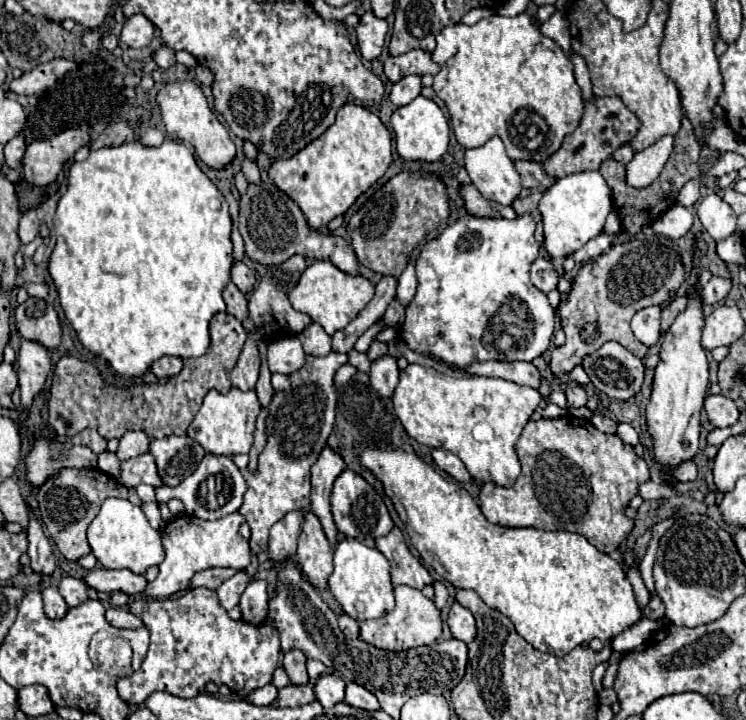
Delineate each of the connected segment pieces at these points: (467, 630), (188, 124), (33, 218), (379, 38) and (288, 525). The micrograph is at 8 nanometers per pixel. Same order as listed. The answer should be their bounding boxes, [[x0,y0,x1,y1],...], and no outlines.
[[448,603,476,643],[158,81,236,169],[18,209,40,245],[356,11,388,61],[270,511,304,563]]

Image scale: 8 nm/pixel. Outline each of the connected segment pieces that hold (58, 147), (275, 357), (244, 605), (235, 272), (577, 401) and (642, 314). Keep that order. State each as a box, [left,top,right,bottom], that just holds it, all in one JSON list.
[[26,129,90,185],[266,337,306,375],[240,581,268,625],[230,261,254,293],[564,385,588,409],[632,307,660,347]]

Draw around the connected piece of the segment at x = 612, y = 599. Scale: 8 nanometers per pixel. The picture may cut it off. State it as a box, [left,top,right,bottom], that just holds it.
[360,447,642,657]

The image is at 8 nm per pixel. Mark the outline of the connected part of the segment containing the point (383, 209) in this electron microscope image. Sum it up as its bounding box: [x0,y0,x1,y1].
[346,171,450,277]

